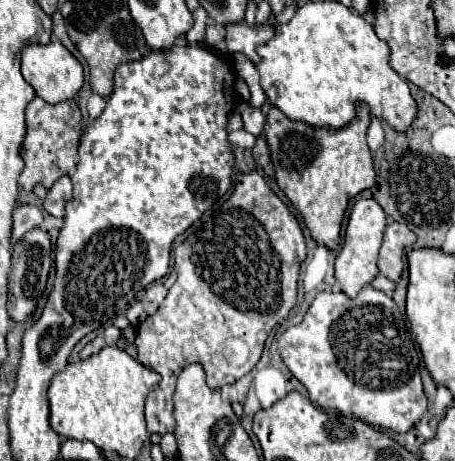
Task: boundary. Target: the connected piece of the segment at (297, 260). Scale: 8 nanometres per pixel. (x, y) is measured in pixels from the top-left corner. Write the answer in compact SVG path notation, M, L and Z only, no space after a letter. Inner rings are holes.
M250 172L250 174L238 174L236 178L236 186L234 186L234 194L220 206L220 210L216 210L210 218L204 218L200 222L200 226L174 248L174 270L178 274L178 280L174 282L174 286L168 290L168 296L164 298L164 302L160 304L160 308L146 318L144 324L138 326L138 336L136 336L136 346L138 346L138 360L154 370L160 372L162 380L158 382L158 386L154 390L150 390L148 398L146 398L146 422L148 422L148 432L156 432L156 434L166 434L166 432L174 432L174 386L176 386L176 378L178 374L188 366L188 364L202 364L208 376L210 386L214 388L222 388L226 384L234 384L236 380L240 380L244 374L248 374L256 362L260 360L262 348L264 348L264 340L270 334L270 330L282 322L288 312L292 310L292 306L296 304L296 280L298 280L298 268L306 258L306 242L304 242L304 234L300 230L298 220L290 214L288 206L270 190L270 186L266 184L266 180L258 174L258 172Z

